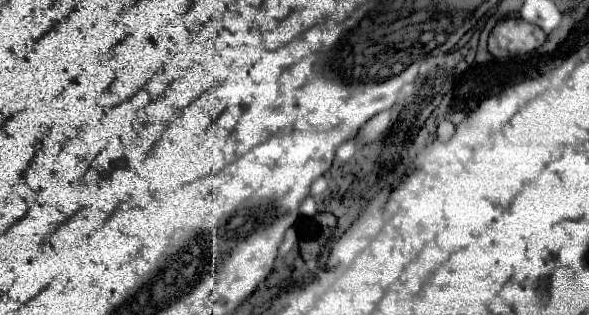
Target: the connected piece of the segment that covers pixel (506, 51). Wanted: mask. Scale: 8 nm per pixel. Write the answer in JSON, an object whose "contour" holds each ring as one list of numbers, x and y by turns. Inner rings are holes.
{"contour":[[509,18,503,24,495,26,489,36,489,54,495,58,525,56,541,48,547,40,547,34,521,18]]}

